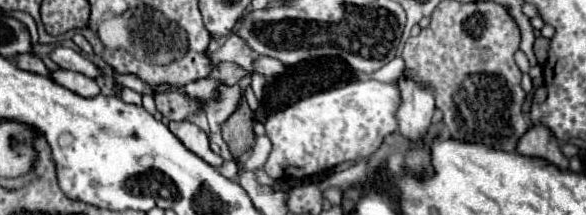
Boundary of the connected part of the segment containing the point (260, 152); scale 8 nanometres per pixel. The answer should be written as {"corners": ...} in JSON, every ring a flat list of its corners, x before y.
{"corners":[[259,136,257,142,255,142,255,146,253,146,253,150,251,150,251,154,239,160,239,172,237,172,237,176,239,176,241,172,247,172,247,170,263,168,263,164,267,162,267,156,269,156,271,149,271,140,269,140,267,136]]}

